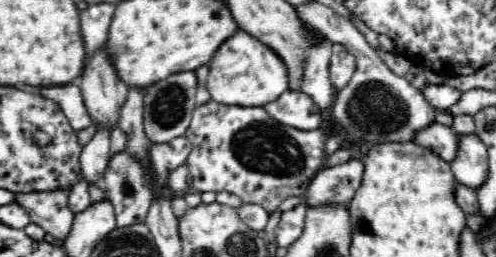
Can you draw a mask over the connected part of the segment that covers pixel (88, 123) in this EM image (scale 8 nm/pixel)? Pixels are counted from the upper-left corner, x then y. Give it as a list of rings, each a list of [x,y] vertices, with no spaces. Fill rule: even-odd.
[[[77,82],[56,85],[54,88],[45,88],[45,86],[36,86],[35,88],[35,86],[30,86],[28,92],[37,93],[39,96],[58,103],[74,131],[80,132],[83,129],[92,127],[92,119],[90,119],[88,111],[86,111],[86,104]]]

